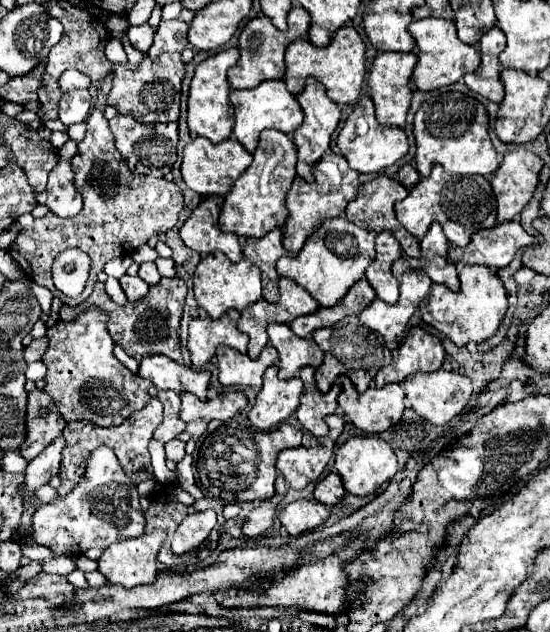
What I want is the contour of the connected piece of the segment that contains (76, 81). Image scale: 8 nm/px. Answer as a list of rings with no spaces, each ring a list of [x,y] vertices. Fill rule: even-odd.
[[[71,69],[71,71],[65,71],[59,77],[59,85],[61,85],[61,91],[67,93],[67,91],[73,91],[73,89],[89,89],[91,81],[89,81],[87,75],[79,73],[77,69]]]

